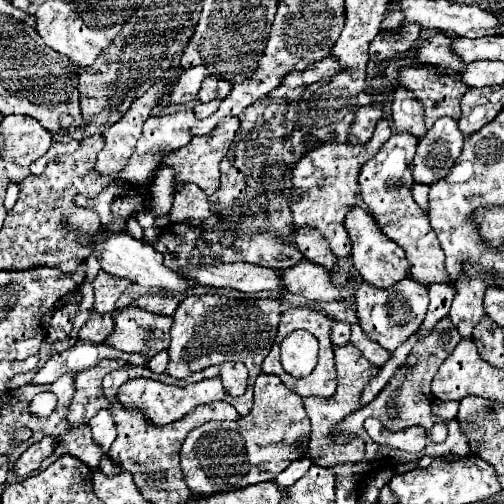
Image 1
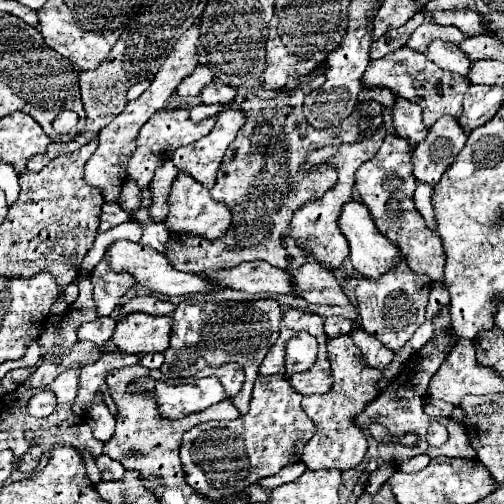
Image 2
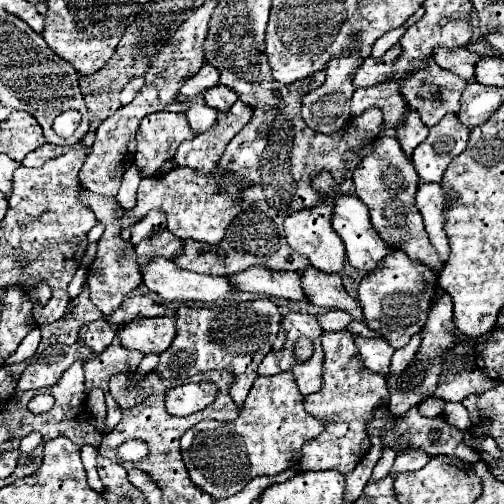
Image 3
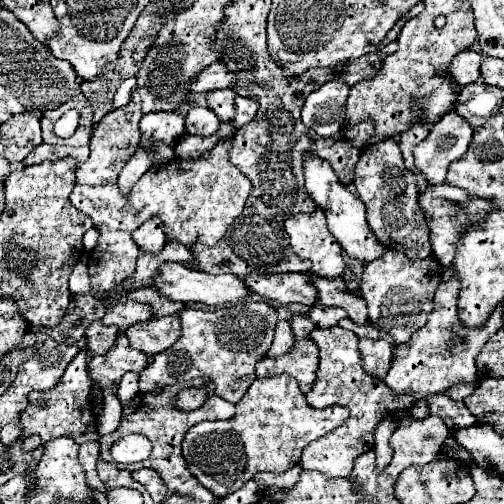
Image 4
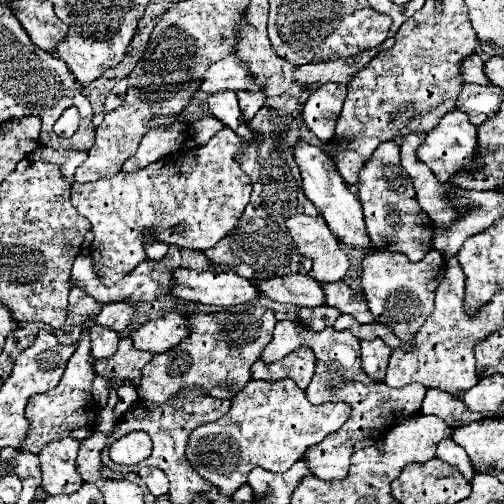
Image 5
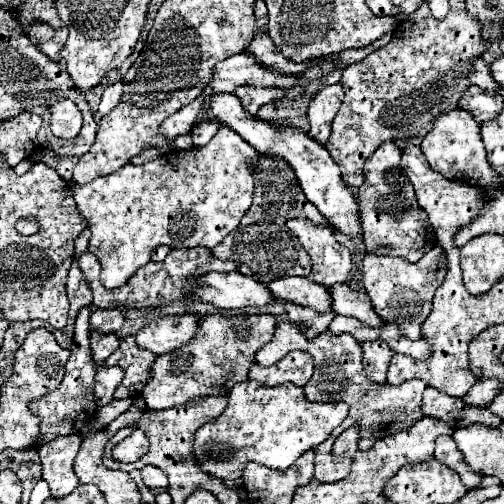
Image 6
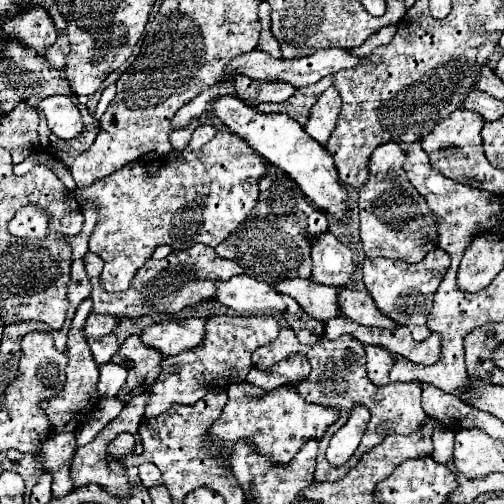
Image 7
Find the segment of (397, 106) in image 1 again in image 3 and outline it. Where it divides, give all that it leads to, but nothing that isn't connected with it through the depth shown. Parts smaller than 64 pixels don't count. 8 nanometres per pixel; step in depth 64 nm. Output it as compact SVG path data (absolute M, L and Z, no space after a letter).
M412 110L408 112L408 120L404 120L404 128L400 128L400 132L396 132L396 138L406 154L406 158L412 156L412 150L428 136L428 126L420 120L418 112Z

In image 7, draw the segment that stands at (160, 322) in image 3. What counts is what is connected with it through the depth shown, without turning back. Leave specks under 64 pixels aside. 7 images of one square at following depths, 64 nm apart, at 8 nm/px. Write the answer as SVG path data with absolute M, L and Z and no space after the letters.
M186 318L180 322L162 322L144 328L140 338L144 344L160 350L164 356L174 356L196 348L206 338L206 318Z

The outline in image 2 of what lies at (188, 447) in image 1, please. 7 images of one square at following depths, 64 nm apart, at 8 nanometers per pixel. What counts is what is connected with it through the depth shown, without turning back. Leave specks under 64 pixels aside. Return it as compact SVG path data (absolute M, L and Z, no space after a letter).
M276 374L276 376L258 376L254 382L254 392L250 400L248 414L232 420L232 422L202 422L196 428L190 428L180 446L180 458L182 468L186 474L188 484L198 490L204 496L210 496L210 500L224 500L228 496L240 494L244 488L254 484L256 480L264 476L278 474L284 466L300 462L304 444L316 434L316 424L306 416L306 412L300 406L302 396L292 388L290 380Z

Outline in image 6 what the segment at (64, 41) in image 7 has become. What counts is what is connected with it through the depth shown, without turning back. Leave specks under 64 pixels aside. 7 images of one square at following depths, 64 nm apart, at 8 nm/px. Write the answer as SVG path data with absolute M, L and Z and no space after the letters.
M50 40L48 44L42 44L40 46L40 50L44 52L44 54L48 54L50 56L50 60L60 60L60 48L64 46L64 42L58 42L58 40Z

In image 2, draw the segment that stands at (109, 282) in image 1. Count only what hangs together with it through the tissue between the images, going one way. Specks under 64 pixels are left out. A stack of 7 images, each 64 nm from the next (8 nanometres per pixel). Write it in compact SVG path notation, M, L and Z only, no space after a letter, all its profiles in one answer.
M108 254L96 264L96 268L90 274L92 286L94 286L94 304L100 316L112 316L112 312L118 308L120 298L136 284L136 278L128 272L114 272L108 262Z

